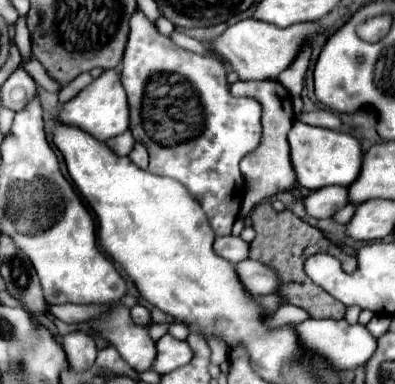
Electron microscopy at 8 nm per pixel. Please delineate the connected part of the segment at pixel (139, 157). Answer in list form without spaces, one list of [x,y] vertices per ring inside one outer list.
[[[136,144],[134,150],[130,152],[130,160],[132,160],[138,168],[146,170],[146,168],[148,168],[148,152],[146,152],[146,148],[144,148],[142,144]]]

